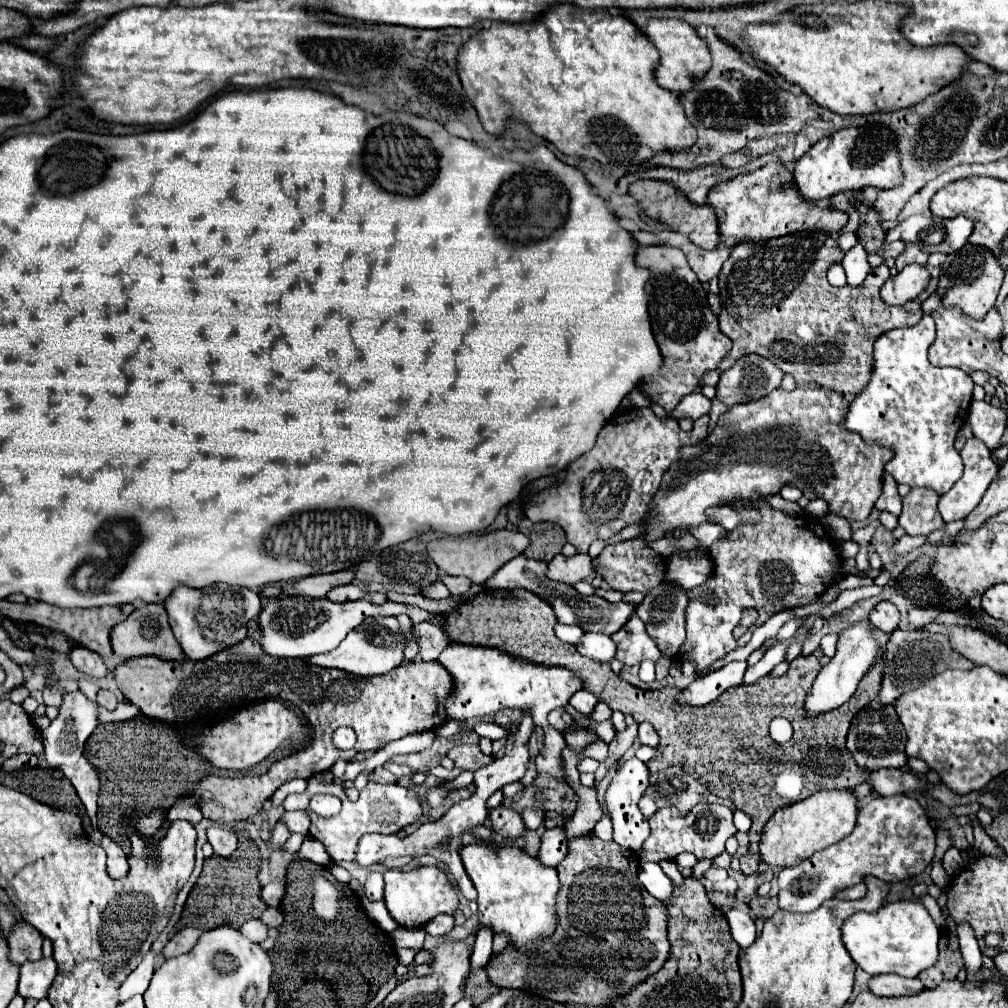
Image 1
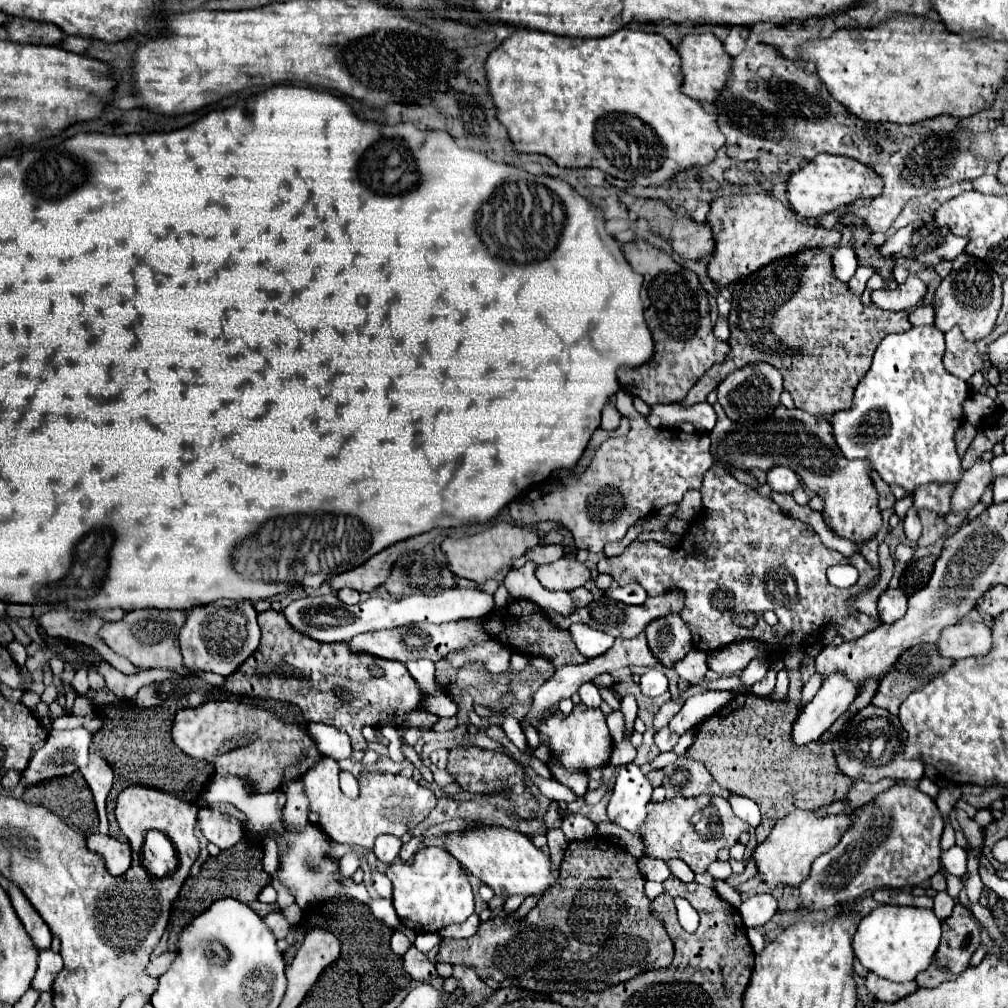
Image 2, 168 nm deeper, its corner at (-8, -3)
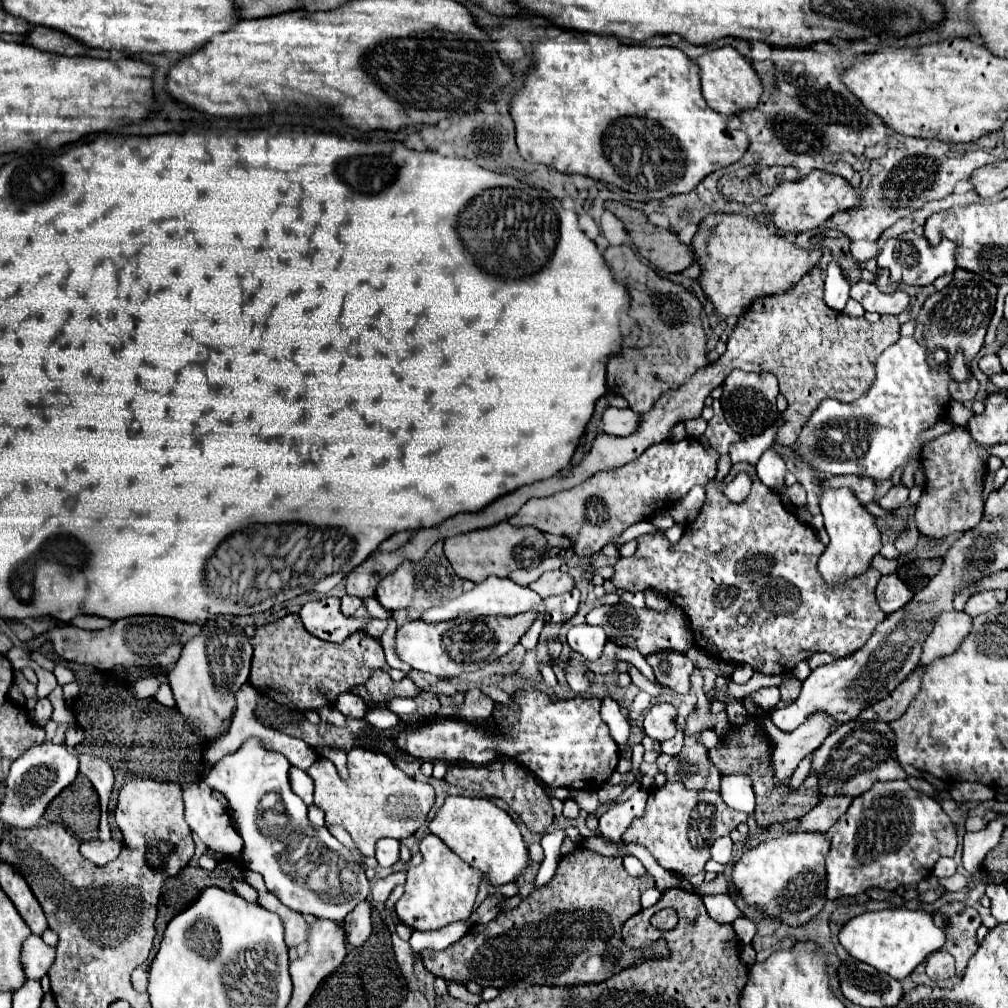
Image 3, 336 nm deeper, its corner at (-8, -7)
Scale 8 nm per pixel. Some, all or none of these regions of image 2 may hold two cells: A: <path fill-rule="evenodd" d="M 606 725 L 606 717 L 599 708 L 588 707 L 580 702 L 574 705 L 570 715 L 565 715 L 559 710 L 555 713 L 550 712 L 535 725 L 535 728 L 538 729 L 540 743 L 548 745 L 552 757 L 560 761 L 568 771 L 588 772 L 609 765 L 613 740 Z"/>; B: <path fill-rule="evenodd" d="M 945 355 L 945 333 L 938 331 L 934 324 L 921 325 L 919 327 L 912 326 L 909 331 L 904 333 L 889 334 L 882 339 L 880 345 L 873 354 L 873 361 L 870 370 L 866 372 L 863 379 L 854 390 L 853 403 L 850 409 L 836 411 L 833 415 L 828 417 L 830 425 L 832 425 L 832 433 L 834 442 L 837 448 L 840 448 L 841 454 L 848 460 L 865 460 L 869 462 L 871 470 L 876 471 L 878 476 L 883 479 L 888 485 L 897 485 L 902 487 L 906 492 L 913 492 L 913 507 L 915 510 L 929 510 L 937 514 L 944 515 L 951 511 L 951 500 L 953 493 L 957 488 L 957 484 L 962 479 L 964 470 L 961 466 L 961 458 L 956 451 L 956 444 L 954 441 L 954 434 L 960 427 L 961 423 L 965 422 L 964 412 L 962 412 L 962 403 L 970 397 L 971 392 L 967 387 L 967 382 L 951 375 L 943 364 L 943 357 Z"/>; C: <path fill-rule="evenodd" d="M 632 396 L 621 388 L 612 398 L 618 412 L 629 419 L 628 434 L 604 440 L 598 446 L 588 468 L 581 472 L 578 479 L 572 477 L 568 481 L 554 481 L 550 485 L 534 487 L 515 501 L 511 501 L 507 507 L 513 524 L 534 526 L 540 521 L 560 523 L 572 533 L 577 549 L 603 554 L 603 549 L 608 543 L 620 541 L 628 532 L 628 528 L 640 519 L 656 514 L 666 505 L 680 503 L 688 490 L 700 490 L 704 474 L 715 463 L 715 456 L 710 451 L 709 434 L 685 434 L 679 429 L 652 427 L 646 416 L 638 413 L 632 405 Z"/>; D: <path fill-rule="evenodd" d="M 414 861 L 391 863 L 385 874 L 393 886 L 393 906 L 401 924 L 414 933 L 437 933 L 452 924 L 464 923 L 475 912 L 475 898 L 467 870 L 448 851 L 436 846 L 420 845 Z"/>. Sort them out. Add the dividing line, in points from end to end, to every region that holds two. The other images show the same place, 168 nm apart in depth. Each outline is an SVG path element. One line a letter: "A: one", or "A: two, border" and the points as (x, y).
A: one
B: two, border (957, 483), (951, 481), (926, 482), (921, 484), (914, 492)
C: one
D: one

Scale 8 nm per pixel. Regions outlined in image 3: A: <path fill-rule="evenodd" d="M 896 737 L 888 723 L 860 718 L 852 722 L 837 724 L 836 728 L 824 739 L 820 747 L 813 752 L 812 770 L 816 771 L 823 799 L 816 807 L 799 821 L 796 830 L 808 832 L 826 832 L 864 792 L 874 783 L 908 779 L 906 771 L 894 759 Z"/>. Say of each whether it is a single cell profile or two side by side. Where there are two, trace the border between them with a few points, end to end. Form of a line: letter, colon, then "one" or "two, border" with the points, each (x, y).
A: two, border (823, 796), (850, 794), (854, 798)

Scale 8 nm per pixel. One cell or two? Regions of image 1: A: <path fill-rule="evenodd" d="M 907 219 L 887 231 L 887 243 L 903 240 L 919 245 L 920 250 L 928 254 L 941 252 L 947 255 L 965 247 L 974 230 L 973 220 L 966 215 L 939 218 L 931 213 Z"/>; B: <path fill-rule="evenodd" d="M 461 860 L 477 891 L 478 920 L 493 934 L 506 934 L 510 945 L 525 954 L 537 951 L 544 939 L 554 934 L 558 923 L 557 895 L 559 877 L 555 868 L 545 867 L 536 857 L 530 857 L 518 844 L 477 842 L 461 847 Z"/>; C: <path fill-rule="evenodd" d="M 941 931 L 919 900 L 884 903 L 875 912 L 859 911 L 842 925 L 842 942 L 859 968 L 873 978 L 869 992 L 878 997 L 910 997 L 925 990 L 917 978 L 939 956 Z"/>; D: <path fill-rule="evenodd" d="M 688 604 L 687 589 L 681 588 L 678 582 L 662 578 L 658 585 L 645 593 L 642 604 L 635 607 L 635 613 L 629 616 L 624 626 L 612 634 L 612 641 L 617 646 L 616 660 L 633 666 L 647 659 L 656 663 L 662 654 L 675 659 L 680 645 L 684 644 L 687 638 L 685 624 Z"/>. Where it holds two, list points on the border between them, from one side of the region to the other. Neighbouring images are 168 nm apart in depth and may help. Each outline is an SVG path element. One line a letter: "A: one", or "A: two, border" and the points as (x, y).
A: one
B: one
C: two, border (873, 977), (879, 973), (888, 972), (916, 977)
D: two, border (635, 612), (643, 621), (646, 630), (655, 641), (661, 654)

